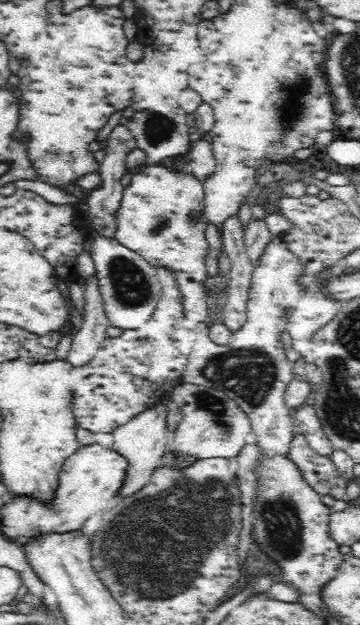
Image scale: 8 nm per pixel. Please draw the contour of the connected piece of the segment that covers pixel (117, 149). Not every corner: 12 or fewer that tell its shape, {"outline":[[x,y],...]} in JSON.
{"outline":[[125,125],[103,143],[101,183],[83,193],[86,218],[111,236],[123,194],[123,160],[135,149]]}

